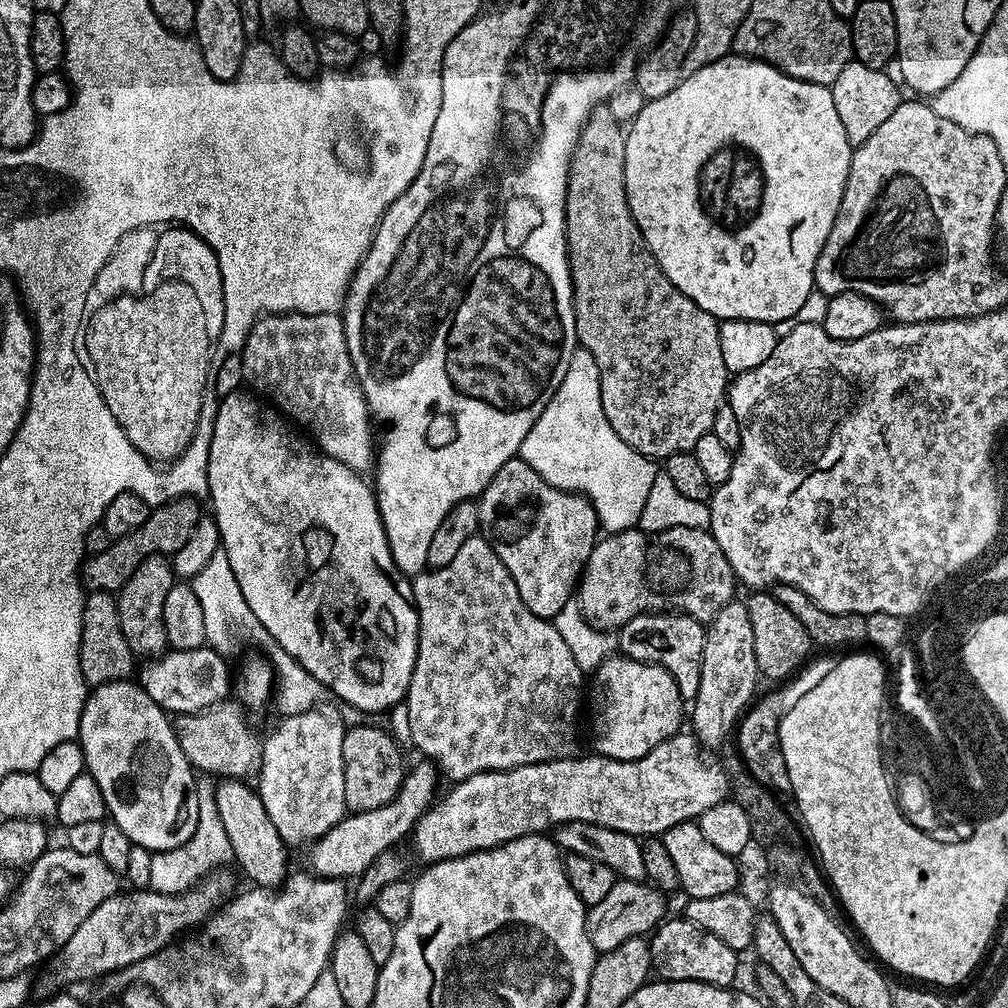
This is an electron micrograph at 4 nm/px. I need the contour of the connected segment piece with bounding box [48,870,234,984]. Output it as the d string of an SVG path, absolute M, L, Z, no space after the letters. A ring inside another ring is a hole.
M211 871L193 888L187 888L176 896L151 890L124 890L106 898L106 902L102 902L102 906L98 906L98 910L94 910L55 953L56 965L48 976L49 982L76 984L79 980L99 981L100 977L109 976L111 972L162 950L181 934L204 924L234 896L232 876L226 871Z

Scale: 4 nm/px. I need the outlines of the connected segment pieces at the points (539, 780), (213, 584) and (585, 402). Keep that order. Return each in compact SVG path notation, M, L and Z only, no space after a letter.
M681 730L676 735L666 738L666 742L654 746L654 750L650 750L650 754L646 754L637 760L611 760L609 756L592 755L583 756L583 754L577 754L567 760L547 760L546 762L527 764L526 766L518 766L517 768L502 770L501 772L479 772L470 778L453 783L451 785L452 789L448 792L448 797L444 801L441 799L439 802L433 803L432 807L425 812L423 818L416 823L416 827L410 833L410 841L412 840L412 848L416 851L417 858L424 860L423 863L425 865L436 864L439 860L449 860L450 858L465 856L471 852L481 852L487 848L496 848L500 844L517 840L520 836L544 834L549 830L555 829L556 825L565 824L566 822L594 822L598 826L606 826L610 830L625 832L637 838L656 838L674 826L695 821L703 812L710 810L710 806L718 806L718 802L727 800L730 796L728 776L720 765L719 759L713 758L711 760L708 757L711 755L706 754L705 749L701 747L693 733L688 730Z
M223 550L217 552L214 563L206 566L204 573L195 576L190 583L194 594L198 594L198 602L202 602L208 644L217 652L221 654L236 652L243 640L249 640L252 644L261 644L264 648L269 647L267 655L274 669L274 708L276 704L281 717L302 714L306 710L317 707L323 701L320 699L326 696L326 689L319 678L309 672L307 667L286 651L281 644L275 643L272 635L262 626L262 622L254 618L250 606L246 606L244 589L238 582L234 570L230 570L230 558L226 558Z
M579 346L570 354L566 374L562 374L554 398L546 402L546 410L530 426L518 456L550 486L585 496L596 512L597 525L608 534L626 532L639 525L639 516L658 473L657 465L652 465L655 463L649 457L626 446L614 434L610 422L606 422L598 362L594 362L590 350Z

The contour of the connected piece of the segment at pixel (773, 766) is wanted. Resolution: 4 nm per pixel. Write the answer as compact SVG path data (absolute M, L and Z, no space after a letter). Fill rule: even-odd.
M824 654L821 660L814 661L815 659L813 659L811 662L805 663L791 679L773 687L776 689L769 696L762 698L760 696L740 717L738 727L735 729L734 741L736 740L737 744L735 747L744 759L744 765L748 767L752 777L763 788L767 788L777 797L784 798L784 795L787 797L792 791L790 774L786 770L786 758L782 758L780 723L790 708L798 703L798 698L803 698L808 691L814 690L814 686L818 686L818 682L822 682L822 678L826 678L826 674L830 674L834 660L833 657L828 656L831 655Z

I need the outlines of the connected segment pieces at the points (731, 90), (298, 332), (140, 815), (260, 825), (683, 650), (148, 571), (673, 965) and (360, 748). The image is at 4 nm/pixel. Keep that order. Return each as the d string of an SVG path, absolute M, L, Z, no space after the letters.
M729 54L718 62L702 66L702 70L687 73L680 84L670 90L670 94L662 94L662 98L644 103L640 113L627 125L624 141L624 190L632 217L658 266L662 266L666 278L670 278L682 294L715 316L717 321L761 320L764 324L775 326L779 320L790 318L790 314L795 314L802 307L802 302L806 302L814 290L818 254L834 226L854 151L854 145L846 138L846 129L838 119L838 110L834 110L831 87L787 76L765 60Z
M277 312L261 316L250 334L244 338L242 366L247 387L253 393L267 398L293 425L303 429L324 455L361 474L367 473L367 468L369 471L373 467L374 421L368 411L368 403L362 394L360 383L356 381L354 366L350 362L350 350L346 350L344 321L337 313Z
M127 679L95 685L89 691L88 698L84 702L84 709L80 715L78 743L80 749L84 751L85 769L94 778L94 782L98 782L98 787L102 790L102 798L106 798L106 806L108 807L108 816L111 823L117 824L122 830L122 834L126 834L126 838L132 840L133 845L146 847L151 853L165 852L166 850L174 850L178 846L182 846L182 842L186 842L196 833L196 827L198 826L197 773L194 771L192 763L186 758L186 754L182 754L182 746L176 737L176 729L169 713L160 708L158 702L154 702L154 698L150 698L150 694L146 694L146 690L140 688L139 683Z
M240 778L225 779L216 789L218 812L229 835L232 847L232 860L257 888L278 889L289 875L288 852L284 839L274 830L274 822L270 822L270 814L266 814L266 806L262 806L262 798L255 787L252 788Z
M647 612L630 618L618 629L618 648L631 660L662 666L674 678L681 697L692 702L702 675L705 625L684 612Z
M151 556L142 561L138 570L134 570L134 574L130 574L130 578L126 578L126 582L120 587L116 596L118 622L122 626L122 634L133 657L155 658L164 655L168 648L168 639L166 625L162 622L162 602L166 602L166 594L170 594L172 585L177 583L177 580L169 557Z
M683 918L665 919L651 933L648 949L655 975L661 980L697 980L719 988L732 988L735 985L741 957L733 948L726 946L722 938L704 932L694 926L694 922Z
M361 722L349 727L342 738L342 762L346 774L345 809L349 813L378 810L398 794L404 781L406 763L396 740L384 728Z

